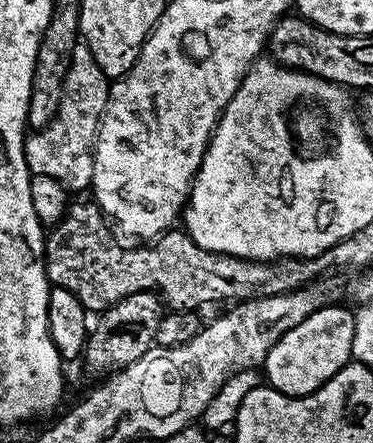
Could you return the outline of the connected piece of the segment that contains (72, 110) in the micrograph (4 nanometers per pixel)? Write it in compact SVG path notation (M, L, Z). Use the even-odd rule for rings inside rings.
M79 42L64 82L64 94L54 121L31 131L26 138L26 164L36 176L56 178L71 193L89 189L94 182L94 144L98 140L98 125L110 97L108 78L96 66L92 50Z

